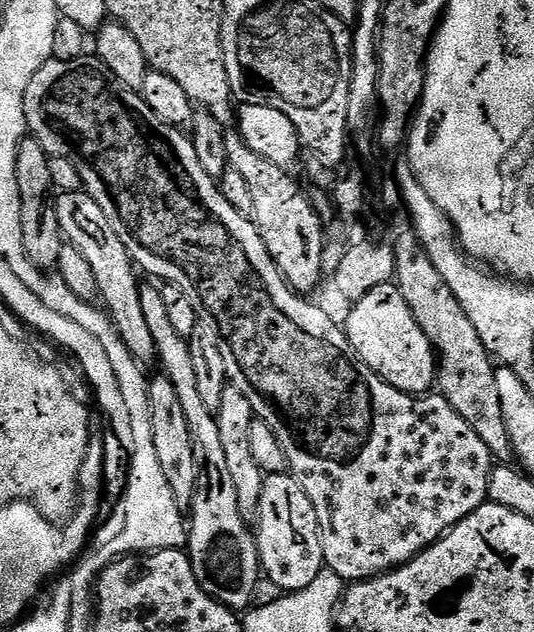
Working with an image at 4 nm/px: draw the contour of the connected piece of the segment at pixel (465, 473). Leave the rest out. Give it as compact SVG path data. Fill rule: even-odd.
M86 56L84 58L76 58L75 60L67 60L66 62L59 62L56 60L50 60L43 64L43 68L39 68L39 72L35 72L35 76L31 80L31 84L27 84L27 92L25 93L25 124L28 133L36 140L36 142L45 149L46 154L50 158L66 158L71 160L71 164L75 164L75 168L79 168L79 176L81 177L81 185L84 193L91 196L91 200L95 200L95 204L99 204L99 208L103 208L103 216L107 216L107 220L111 220L111 228L115 228L115 232L119 236L119 240L123 240L123 248L127 248L130 258L142 271L146 270L149 274L154 274L157 278L162 278L162 283L170 286L177 286L183 292L187 292L187 296L194 304L198 306L213 322L216 323L218 329L221 330L222 336L225 338L226 344L230 348L231 354L224 357L224 363L226 364L226 372L228 374L228 381L235 388L239 388L239 392L243 392L243 396L247 396L247 400L251 400L251 408L254 415L260 421L267 424L267 428L271 428L271 432L279 440L279 444L285 452L285 458L287 461L288 473L292 474L297 479L298 484L303 488L303 492L307 492L307 500L311 500L311 504L315 504L315 516L319 520L319 528L321 529L321 543L323 544L323 556L325 557L325 564L328 569L334 570L340 578L345 579L346 583L352 584L354 582L364 582L366 578L375 578L378 574L388 574L390 570L396 570L398 566L403 566L405 563L413 559L416 554L427 549L429 546L434 546L440 538L445 537L449 533L449 529L452 526L457 526L467 516L471 516L471 512L475 512L477 509L487 501L489 496L489 477L493 471L495 465L495 459L493 453L487 448L487 444L483 444L483 440L479 440L479 436L475 436L475 428L471 428L471 424L467 424L467 420L463 420L463 416L459 416L459 412L455 412L455 408L451 408L451 404L446 398L440 396L418 396L416 394L408 394L407 392L399 392L399 388L391 388L391 384L384 382L382 378L375 372L371 372L371 368L367 368L367 364L363 364L363 360L355 352L355 348L351 348L349 343L349 337L345 334L344 329L324 310L321 306L316 306L315 303L309 302L308 297L299 296L297 291L289 287L288 282L279 272L279 268L275 264L275 260L271 260L271 256L267 252L267 244L263 244L263 236L259 236L257 231L257 224L253 221L250 215L239 212L235 208L231 208L231 203L227 201L227 196L223 196L220 185L213 179L212 176L207 174L203 165L199 162L198 153L195 152L195 144L192 137L184 129L167 124L159 116L155 116L155 112L151 112L151 108L145 103L144 98L141 97L138 91L127 88L123 83L108 70L100 58L96 56Z

